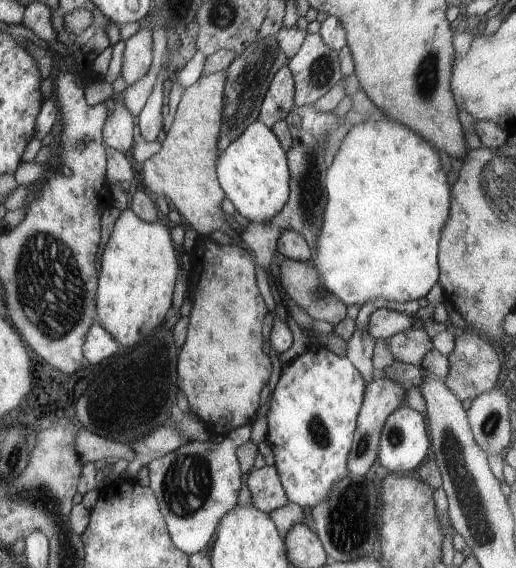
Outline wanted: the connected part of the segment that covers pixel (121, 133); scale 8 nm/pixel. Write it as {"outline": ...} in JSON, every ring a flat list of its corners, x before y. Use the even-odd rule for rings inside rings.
{"outline":[[119,74,111,85,114,90,112,100,115,108,112,114,106,115,101,135,105,146,112,147,124,154,132,148,135,125,132,122,133,116,119,100,119,94,127,87,126,81]]}

